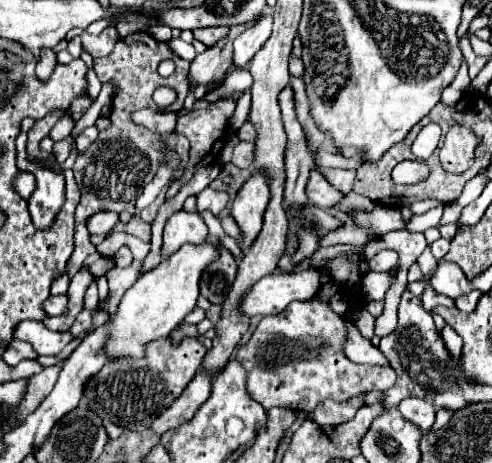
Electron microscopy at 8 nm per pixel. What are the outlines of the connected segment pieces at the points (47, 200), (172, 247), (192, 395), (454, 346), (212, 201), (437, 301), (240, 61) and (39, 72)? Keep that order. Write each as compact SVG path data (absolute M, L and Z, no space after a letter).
M20 132L15 141L16 164L24 172L36 174L36 194L30 198L30 216L32 224L38 230L46 230L56 220L58 212L66 202L66 182L62 174L56 174L36 162L32 162L26 154L26 134Z
M176 212L166 220L164 226L164 242L162 242L162 258L174 254L184 242L200 244L208 236L208 228L198 212Z
M202 370L198 372L192 382L186 386L184 394L168 408L164 410L164 414L160 414L160 418L154 420L152 430L158 434L164 434L168 430L176 430L178 426L182 426L184 422L188 422L196 410L208 400L210 392L212 392L212 374Z
M446 326L444 332L442 332L442 340L446 344L446 350L448 350L450 358L456 360L460 356L460 350L462 350L462 338L450 326Z
M210 187L205 188L196 196L197 207L199 212L204 210L211 211L218 216L219 213L227 206L229 196L225 192L217 192Z
M428 286L428 288L424 290L424 294L422 294L422 304L424 304L424 308L426 308L428 312L432 312L438 305L443 305L449 308L455 307L453 299L437 294L430 288L430 286Z
M264 14L252 28L244 30L234 40L234 64L238 66L248 64L254 58L254 54L264 46L264 42L270 38L270 34L272 34L272 14Z
M44 50L40 62L36 64L36 76L38 76L38 80L40 80L40 82L46 82L46 80L52 76L56 64L58 64L56 52L54 52L54 50Z

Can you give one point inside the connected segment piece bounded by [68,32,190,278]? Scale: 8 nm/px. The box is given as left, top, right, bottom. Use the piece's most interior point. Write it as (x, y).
(111, 174)

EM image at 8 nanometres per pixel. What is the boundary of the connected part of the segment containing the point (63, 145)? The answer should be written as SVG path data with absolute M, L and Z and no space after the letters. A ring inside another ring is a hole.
M69 135L66 140L62 140L60 144L54 144L54 156L58 164L64 164L70 154L70 144L72 144L72 136Z

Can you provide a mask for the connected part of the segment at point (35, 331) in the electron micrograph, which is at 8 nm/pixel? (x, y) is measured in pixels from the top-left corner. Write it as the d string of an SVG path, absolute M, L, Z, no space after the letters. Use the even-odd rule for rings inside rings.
M22 322L16 330L16 338L30 342L40 356L58 356L64 346L74 338L70 332L52 332L42 322Z

